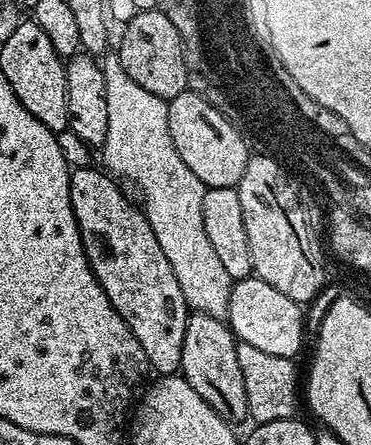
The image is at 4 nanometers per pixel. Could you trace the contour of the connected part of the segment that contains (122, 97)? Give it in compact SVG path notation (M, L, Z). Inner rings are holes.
M116 51L104 53L103 67L107 82L104 167L114 177L122 181L130 180L141 187L145 195L143 211L147 222L151 230L155 230L155 239L163 249L167 262L171 262L171 271L190 309L225 320L229 315L231 290L235 282L220 264L211 246L211 238L207 238L207 226L203 226L205 184L195 178L191 166L179 158L179 150L175 150L175 142L171 142L168 103L151 94L151 90L143 90L143 86L135 82L135 78L123 70L123 62Z

